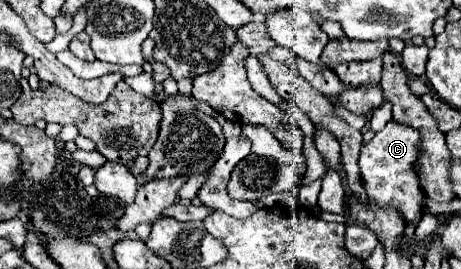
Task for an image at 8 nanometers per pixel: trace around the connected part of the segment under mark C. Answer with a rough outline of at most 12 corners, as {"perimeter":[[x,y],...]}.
{"perimeter":[[390,121],[358,159],[370,201],[418,225],[418,129]]}

